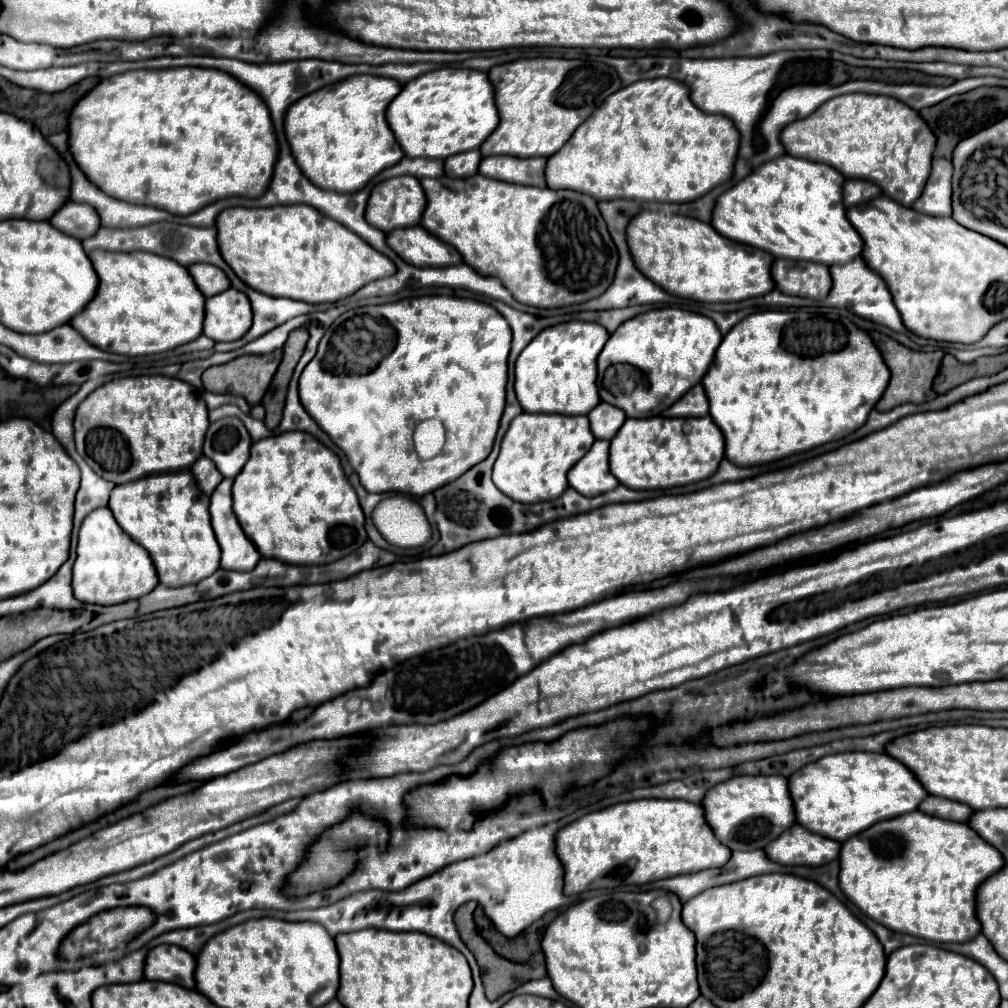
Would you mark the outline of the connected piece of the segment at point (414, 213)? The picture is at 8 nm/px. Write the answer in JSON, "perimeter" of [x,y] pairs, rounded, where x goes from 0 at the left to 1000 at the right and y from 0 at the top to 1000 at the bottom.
{"perimeter":[[[394,175],[380,179],[370,187],[362,208],[362,218],[380,230],[388,230],[392,226],[414,224],[418,220],[420,208],[422,208],[422,190],[416,179],[412,175]]]}

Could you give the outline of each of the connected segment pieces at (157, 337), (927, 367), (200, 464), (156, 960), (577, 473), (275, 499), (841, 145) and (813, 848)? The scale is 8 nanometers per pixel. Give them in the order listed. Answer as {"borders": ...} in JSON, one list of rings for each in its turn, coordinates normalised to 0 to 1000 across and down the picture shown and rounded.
{"borders":[[[[92,248],[88,252],[88,258],[96,270],[98,284],[92,298],[68,319],[88,341],[112,351],[142,353],[172,347],[193,337],[199,331],[203,296],[199,294],[199,290],[195,290],[195,284],[191,282],[191,278],[188,278],[188,270],[184,270],[180,262],[172,262],[172,258],[164,258],[162,254],[150,250],[120,252],[104,248]]],[[[868,331],[866,335],[868,335],[868,341],[874,345],[878,361],[884,367],[882,383],[880,383],[876,395],[870,399],[868,407],[880,409],[880,407],[884,407],[884,405],[888,405],[892,401],[898,401],[898,399],[908,399],[910,401],[910,399],[918,399],[918,397],[928,395],[928,389],[924,385],[924,381],[926,381],[926,375],[932,369],[936,349],[908,349],[908,347],[892,341],[890,337],[886,337],[886,335],[878,333],[878,331]]],[[[199,452],[195,454],[195,458],[189,462],[189,468],[195,476],[195,482],[199,484],[199,488],[203,488],[205,492],[215,484],[215,480],[221,476],[219,468],[215,468],[213,460],[205,454],[205,452]]],[[[160,937],[146,944],[144,972],[160,972],[180,976],[182,980],[193,980],[193,950],[178,938]]],[[[590,437],[590,440],[586,442],[586,446],[564,468],[564,480],[572,488],[576,488],[580,492],[592,492],[592,490],[604,488],[610,482],[614,482],[614,476],[604,468],[604,437]]],[[[281,429],[281,431],[265,433],[265,435],[255,437],[255,438],[249,440],[249,452],[247,452],[243,464],[233,472],[233,478],[231,478],[231,508],[237,516],[243,532],[247,532],[247,536],[255,542],[259,552],[283,556],[285,560],[326,560],[326,558],[336,556],[338,552],[344,552],[346,548],[352,548],[364,536],[362,512],[360,512],[360,506],[356,502],[354,490],[352,490],[350,482],[346,480],[340,464],[338,464],[336,452],[330,446],[326,446],[324,442],[320,442],[314,435],[311,435],[309,431],[303,431],[303,429]]],[[[870,93],[830,95],[805,115],[781,123],[773,137],[781,153],[826,165],[838,177],[868,181],[878,194],[896,204],[904,204],[914,194],[928,143],[926,131],[908,109],[888,97]]],[[[787,817],[757,843],[763,853],[779,859],[816,859],[832,849],[834,837],[816,829],[803,829],[799,821]]]]}

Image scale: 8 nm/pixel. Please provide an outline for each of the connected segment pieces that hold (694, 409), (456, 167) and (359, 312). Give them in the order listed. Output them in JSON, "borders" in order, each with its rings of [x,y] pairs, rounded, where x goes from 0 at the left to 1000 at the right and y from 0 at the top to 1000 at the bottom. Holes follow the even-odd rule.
{"borders":[[[[695,381],[688,383],[676,397],[672,397],[666,405],[658,407],[658,413],[662,415],[682,415],[682,413],[699,413],[703,411],[703,399],[699,393],[699,387]]],[[[465,149],[465,151],[457,151],[453,155],[445,155],[441,159],[441,175],[449,175],[449,177],[469,175],[469,173],[473,173],[475,161],[477,161],[475,149]]],[[[418,294],[378,304],[360,304],[338,312],[326,323],[313,355],[303,363],[297,375],[297,393],[307,413],[311,413],[311,417],[314,417],[328,437],[344,450],[364,488],[420,492],[449,478],[485,452],[501,407],[505,345],[505,321],[497,317],[497,312],[491,306],[473,298]],[[426,415],[436,415],[441,421],[443,438],[438,452],[416,456],[410,444],[410,425]]]]}

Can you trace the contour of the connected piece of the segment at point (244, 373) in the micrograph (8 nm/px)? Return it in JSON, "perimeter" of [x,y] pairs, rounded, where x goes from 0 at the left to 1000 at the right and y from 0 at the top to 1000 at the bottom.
{"perimeter":[[[279,347],[269,351],[237,353],[219,363],[209,363],[201,369],[201,383],[207,389],[233,389],[247,397],[249,403],[257,401],[275,363],[279,359]]]}

